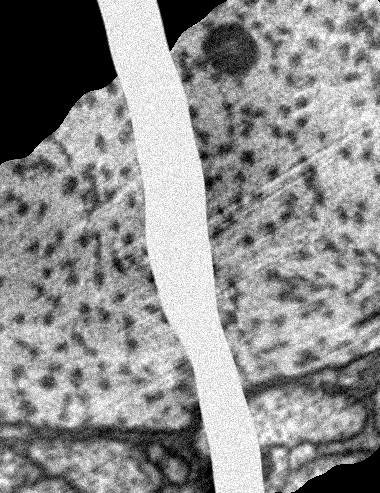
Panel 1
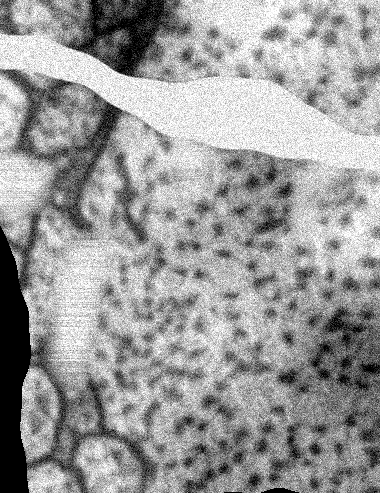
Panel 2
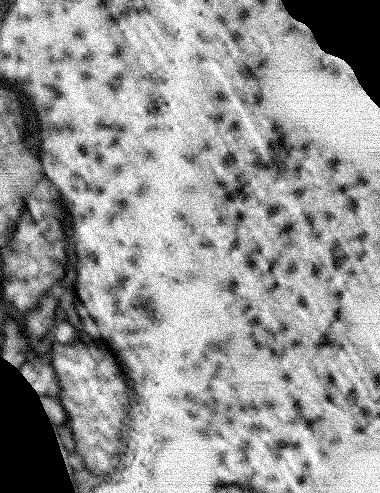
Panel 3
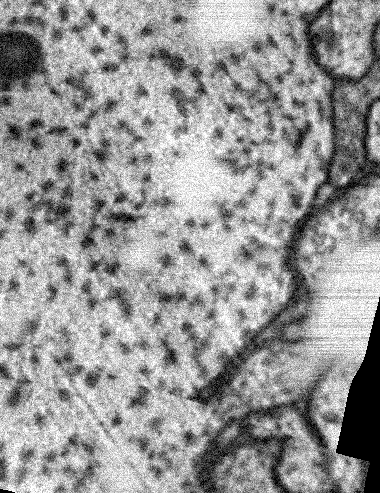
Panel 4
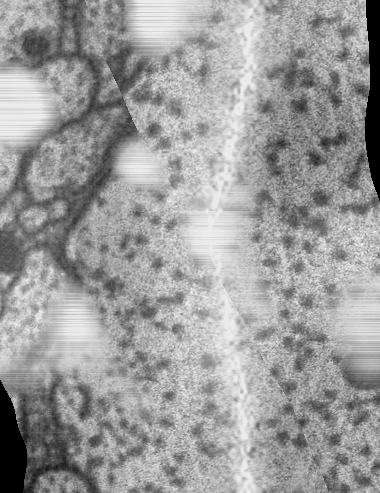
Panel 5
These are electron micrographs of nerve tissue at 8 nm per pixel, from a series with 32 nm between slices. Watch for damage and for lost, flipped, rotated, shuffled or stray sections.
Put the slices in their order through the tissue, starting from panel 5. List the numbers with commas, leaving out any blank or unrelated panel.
5, 1, 4, 2, 3

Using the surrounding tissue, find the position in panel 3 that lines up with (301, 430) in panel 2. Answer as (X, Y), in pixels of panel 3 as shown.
(359, 390)

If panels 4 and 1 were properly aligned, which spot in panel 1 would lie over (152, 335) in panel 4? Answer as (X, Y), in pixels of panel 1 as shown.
(46, 354)

